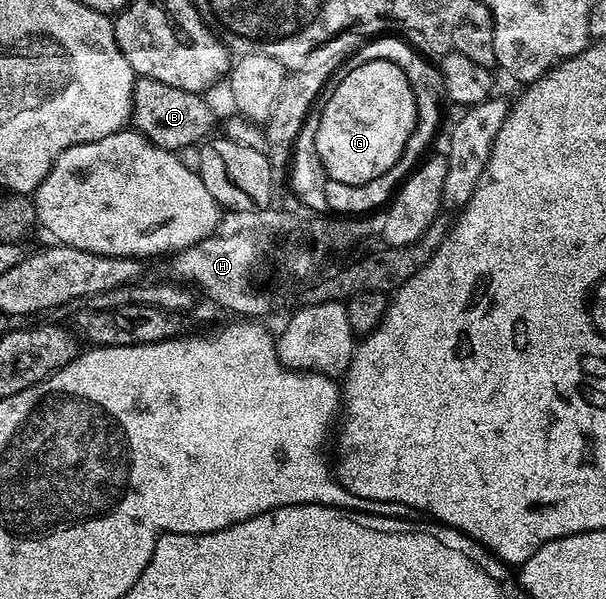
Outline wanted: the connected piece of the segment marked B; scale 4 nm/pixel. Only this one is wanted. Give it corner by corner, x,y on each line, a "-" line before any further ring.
137,76
136,82
132,84
131,124
137,133
150,138
155,145
163,149
179,151
188,146
199,146
213,132
213,130
211,131
212,109
203,101
204,99
201,94
170,87
170,83
162,83
153,77

